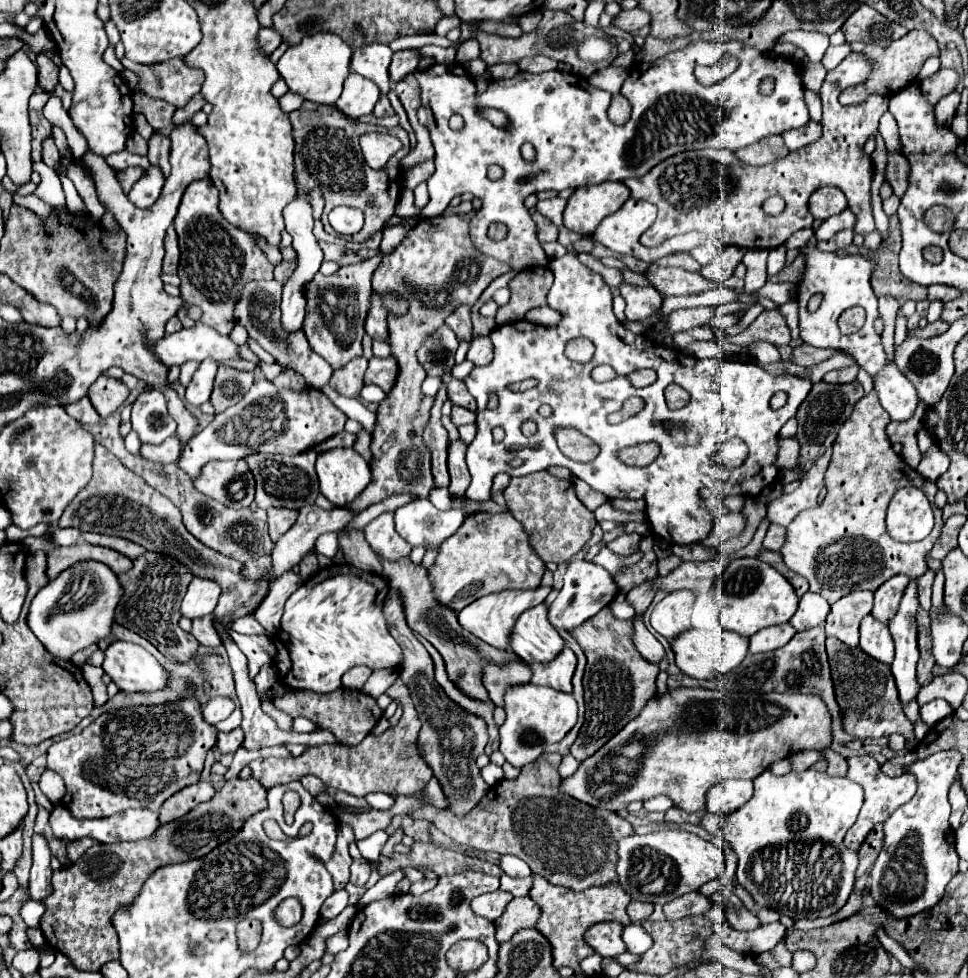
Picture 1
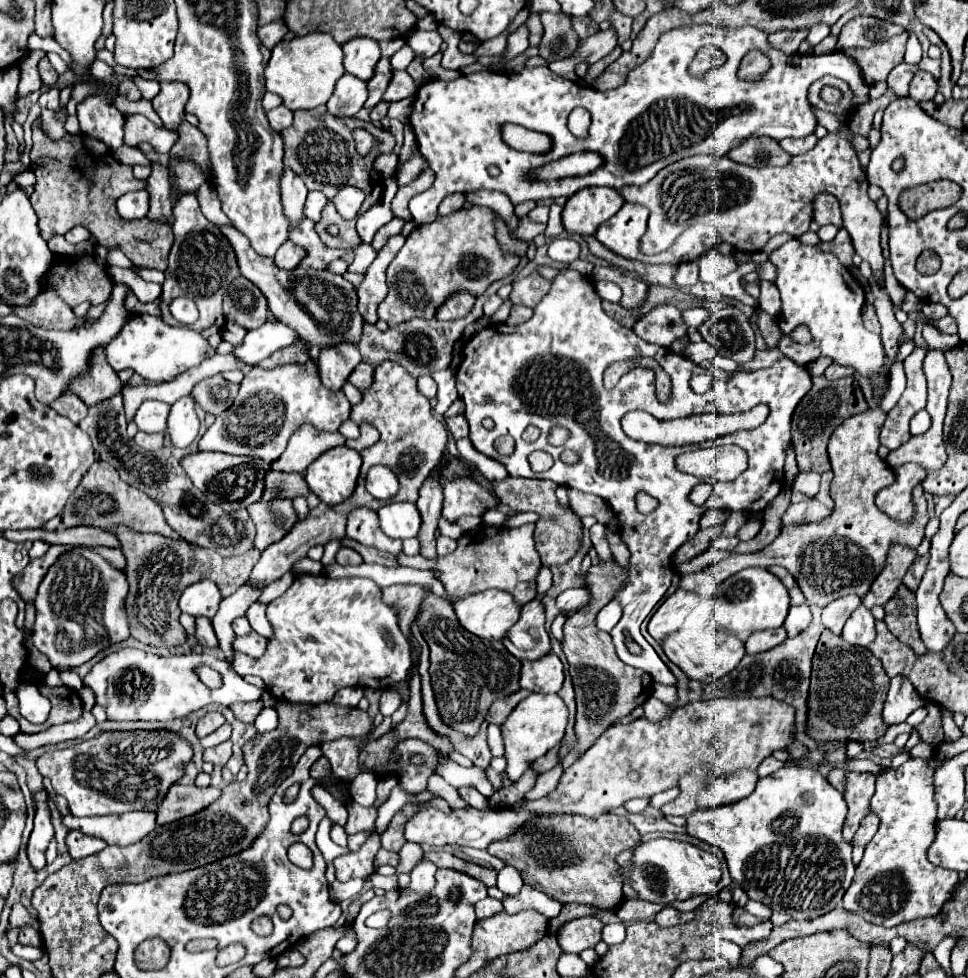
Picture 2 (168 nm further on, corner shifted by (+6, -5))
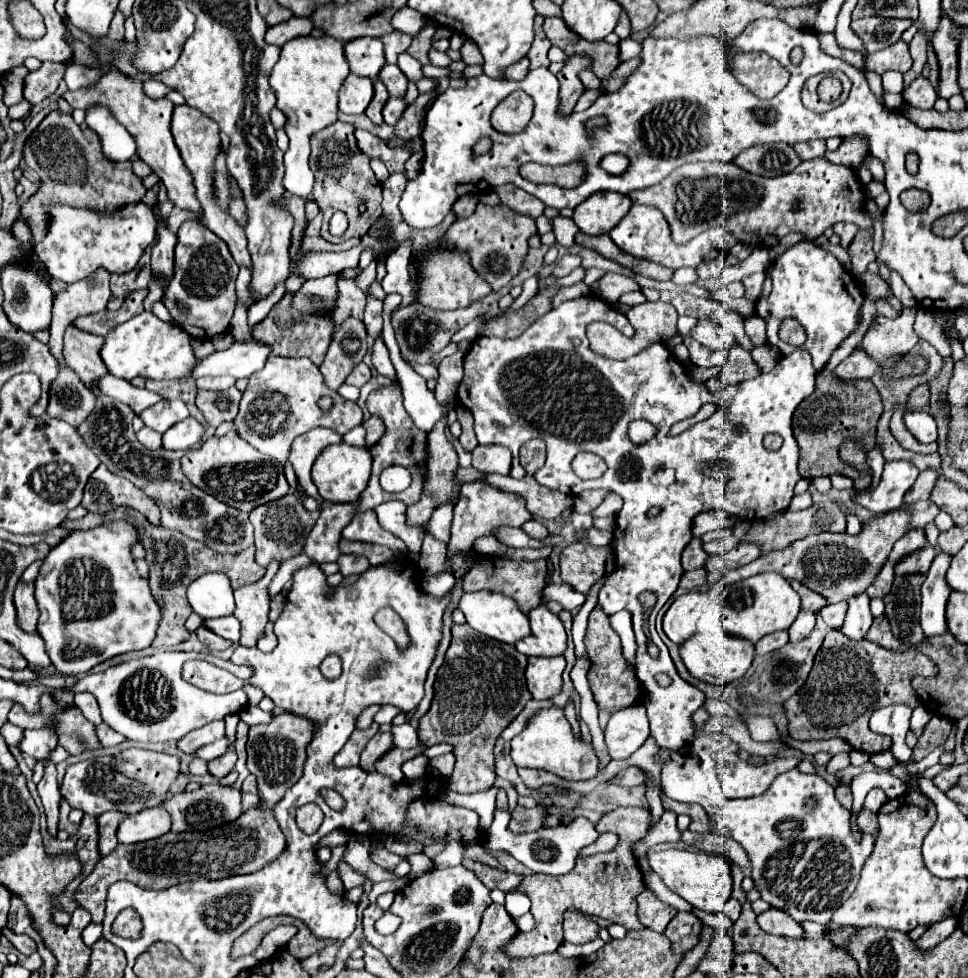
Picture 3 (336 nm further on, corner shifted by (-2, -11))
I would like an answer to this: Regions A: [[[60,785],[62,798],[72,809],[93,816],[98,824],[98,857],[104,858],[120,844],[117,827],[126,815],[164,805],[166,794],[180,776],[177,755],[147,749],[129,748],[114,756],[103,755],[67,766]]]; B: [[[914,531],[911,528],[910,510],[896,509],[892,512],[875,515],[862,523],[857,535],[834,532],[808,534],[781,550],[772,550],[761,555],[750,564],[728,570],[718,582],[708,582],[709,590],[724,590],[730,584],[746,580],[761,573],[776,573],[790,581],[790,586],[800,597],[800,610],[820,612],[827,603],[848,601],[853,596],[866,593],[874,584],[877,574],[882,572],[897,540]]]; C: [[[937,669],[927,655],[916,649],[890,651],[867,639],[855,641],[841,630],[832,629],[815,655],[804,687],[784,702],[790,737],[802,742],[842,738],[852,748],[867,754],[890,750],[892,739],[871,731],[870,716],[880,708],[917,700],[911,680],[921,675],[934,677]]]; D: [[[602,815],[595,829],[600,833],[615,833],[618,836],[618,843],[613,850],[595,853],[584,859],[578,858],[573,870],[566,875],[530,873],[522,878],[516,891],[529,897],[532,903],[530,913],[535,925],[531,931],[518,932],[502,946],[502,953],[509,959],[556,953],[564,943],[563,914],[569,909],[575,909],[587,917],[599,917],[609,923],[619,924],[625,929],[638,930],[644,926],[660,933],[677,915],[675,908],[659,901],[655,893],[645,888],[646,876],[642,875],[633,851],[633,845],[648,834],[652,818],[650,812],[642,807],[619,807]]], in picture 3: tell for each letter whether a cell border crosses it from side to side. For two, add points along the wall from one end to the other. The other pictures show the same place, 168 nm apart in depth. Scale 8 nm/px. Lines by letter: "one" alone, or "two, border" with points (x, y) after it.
A: two, border (125, 815), (120, 811), (109, 810), (95, 818)
B: two, border (790, 581), (797, 579), (827, 602)
C: one
D: two, border (645, 889), (635, 898), (637, 905), (636, 916), (643, 925)

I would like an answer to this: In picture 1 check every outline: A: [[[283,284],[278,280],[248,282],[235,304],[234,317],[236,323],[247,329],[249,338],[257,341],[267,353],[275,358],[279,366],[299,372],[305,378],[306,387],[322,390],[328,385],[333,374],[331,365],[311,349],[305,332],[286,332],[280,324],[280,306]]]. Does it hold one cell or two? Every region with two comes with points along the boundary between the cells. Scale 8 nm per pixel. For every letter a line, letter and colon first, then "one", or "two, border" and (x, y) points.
A: one

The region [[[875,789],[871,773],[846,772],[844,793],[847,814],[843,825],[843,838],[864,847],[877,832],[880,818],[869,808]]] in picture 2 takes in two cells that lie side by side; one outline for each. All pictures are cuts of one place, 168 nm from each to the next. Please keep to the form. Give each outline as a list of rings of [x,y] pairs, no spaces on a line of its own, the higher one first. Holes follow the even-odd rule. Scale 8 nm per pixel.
[[[846,772],[844,793],[847,814],[843,825],[843,838],[852,840],[858,832],[862,818],[871,813],[869,808],[875,789],[875,777],[871,773]]]
[[[869,813],[865,818],[862,818],[858,828],[858,832],[854,834],[851,842],[858,846],[864,847],[871,841],[877,832],[880,823],[880,818],[875,813]]]

